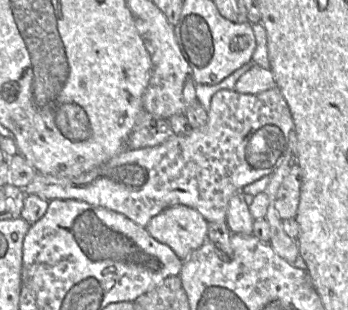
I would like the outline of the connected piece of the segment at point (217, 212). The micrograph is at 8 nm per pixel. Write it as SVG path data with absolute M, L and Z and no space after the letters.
M276 86L259 94L241 94L234 90L222 89L217 91L211 98L210 108L207 111L208 121L204 127L192 129L187 135L172 135L169 139L160 145L152 147L143 147L138 149L124 149L117 156L109 161L97 166L96 168L77 177L56 177L52 175L44 175L37 173L33 180L25 187L26 195L36 195L47 201L60 200L77 200L88 204L104 207L106 209L123 214L136 224L146 227L152 217L163 211L164 209L183 204L195 208L201 213L205 220L209 222L226 222L229 200L237 191L243 190L243 187L250 184L263 176L272 174L286 155L289 134L294 130L294 121L290 109Z

